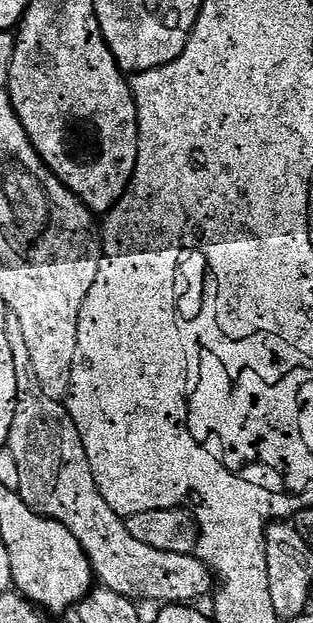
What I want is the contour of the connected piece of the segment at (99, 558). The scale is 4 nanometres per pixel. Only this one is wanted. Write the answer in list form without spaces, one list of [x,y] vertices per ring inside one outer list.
[[[82,480],[78,500],[82,500],[82,508],[86,508],[86,512],[58,512],[58,516],[62,516],[62,524],[85,550],[95,577],[99,581],[102,579],[102,588],[110,588],[135,602],[151,600],[157,606],[186,606],[209,594],[210,587],[216,584],[216,577],[209,566],[202,563],[197,555],[160,553],[141,544],[126,530],[123,517],[114,512],[106,500],[99,499],[101,495],[96,482],[90,484],[90,480]]]

